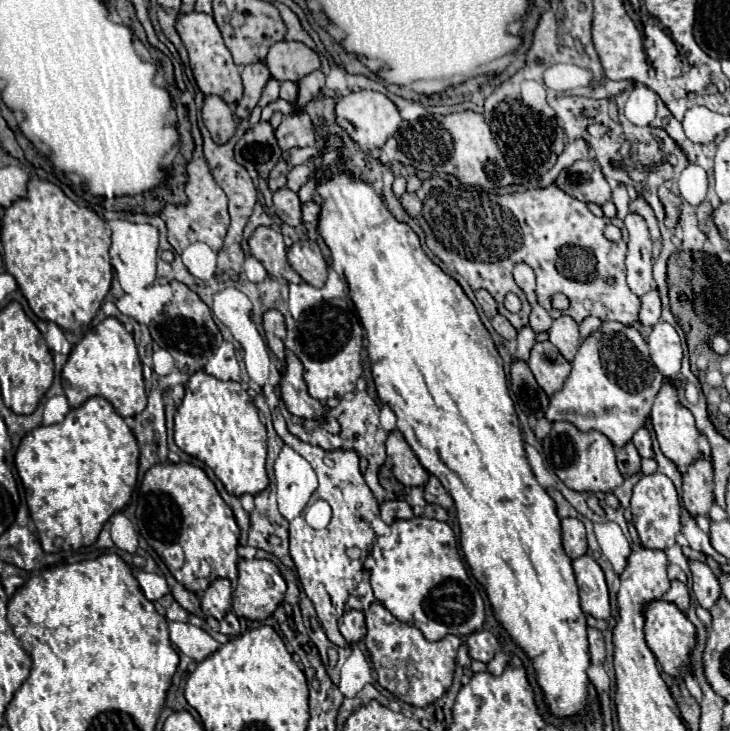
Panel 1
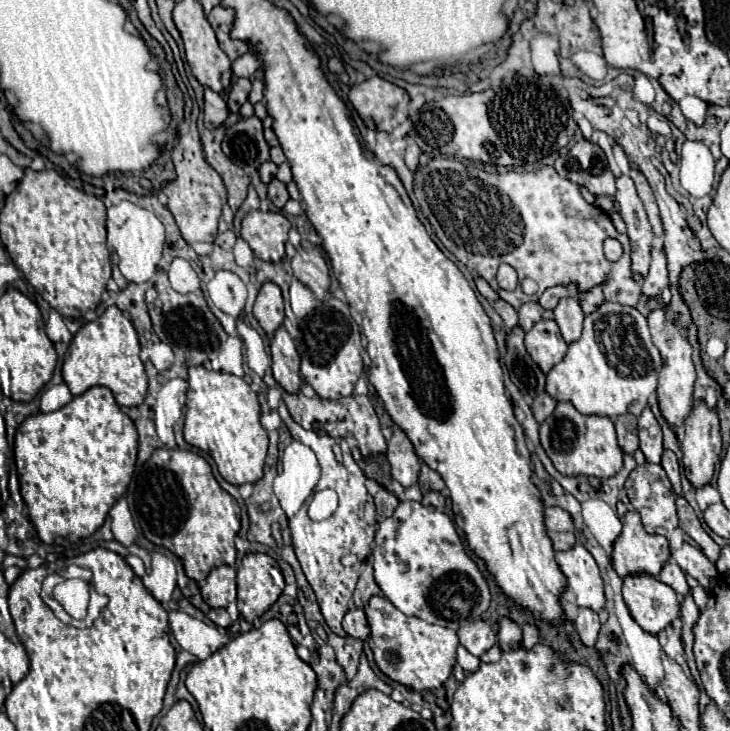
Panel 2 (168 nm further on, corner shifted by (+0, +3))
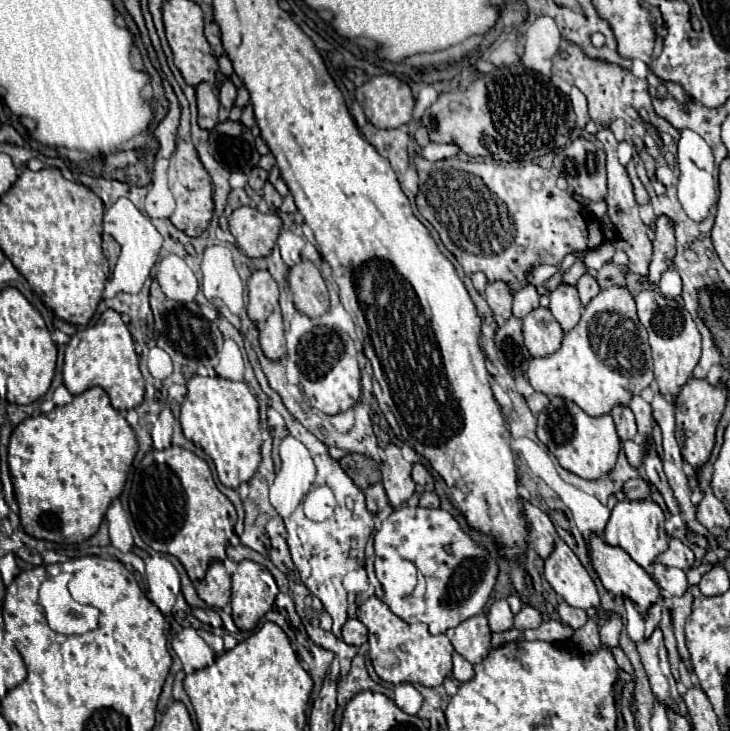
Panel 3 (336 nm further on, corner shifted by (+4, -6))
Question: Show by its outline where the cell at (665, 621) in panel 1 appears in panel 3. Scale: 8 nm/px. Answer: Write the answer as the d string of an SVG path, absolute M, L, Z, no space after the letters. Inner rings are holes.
M590 534L588 556L590 556L592 568L594 568L596 574L600 576L604 588L610 590L610 592L616 594L616 596L630 598L630 600L638 606L638 612L640 612L642 616L646 614L646 608L660 598L660 588L656 586L656 582L654 582L654 580L648 576L648 572L646 572L642 566L638 566L620 546L612 546L612 544L604 542L602 536Z

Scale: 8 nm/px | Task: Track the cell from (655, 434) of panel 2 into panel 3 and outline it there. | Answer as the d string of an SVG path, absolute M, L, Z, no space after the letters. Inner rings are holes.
M632 396L630 410L636 416L638 430L648 430L648 434L652 434L652 408L650 408L650 404L642 396Z

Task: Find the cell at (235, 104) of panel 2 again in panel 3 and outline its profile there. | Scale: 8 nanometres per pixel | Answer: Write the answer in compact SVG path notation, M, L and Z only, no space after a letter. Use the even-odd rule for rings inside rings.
M226 80L226 82L220 86L218 98L220 98L220 120L226 120L230 108L234 106L234 100L236 100L236 86L234 86L230 80Z

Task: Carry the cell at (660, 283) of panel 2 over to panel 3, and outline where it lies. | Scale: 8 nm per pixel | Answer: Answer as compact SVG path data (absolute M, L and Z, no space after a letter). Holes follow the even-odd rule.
M658 216L656 218L656 228L654 228L654 258L650 264L650 274L648 280L652 284L658 284L660 276L664 270L670 268L672 258L676 254L676 238L674 238L674 226L668 216Z

